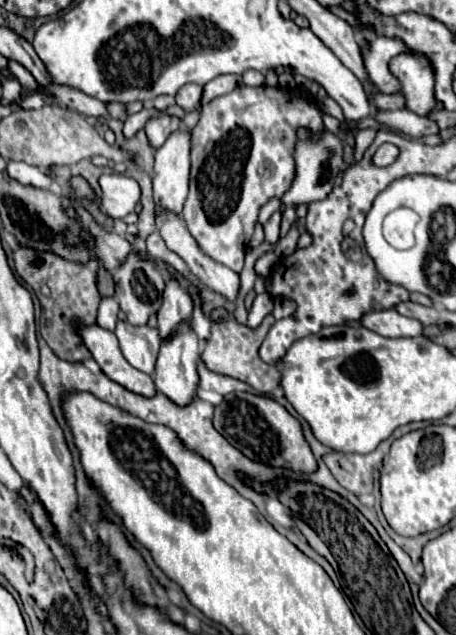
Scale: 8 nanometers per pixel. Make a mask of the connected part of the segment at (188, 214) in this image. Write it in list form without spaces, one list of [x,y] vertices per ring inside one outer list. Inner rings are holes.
[[[239,85],[231,93],[205,103],[201,107],[199,123],[191,133],[191,179],[183,219],[199,249],[203,249],[203,253],[207,253],[213,261],[237,273],[243,269],[245,249],[253,235],[259,209],[273,197],[281,199],[295,179],[293,151],[297,145],[297,131],[309,129],[311,137],[325,131],[323,111],[315,101],[307,101],[305,95],[305,89]]]

